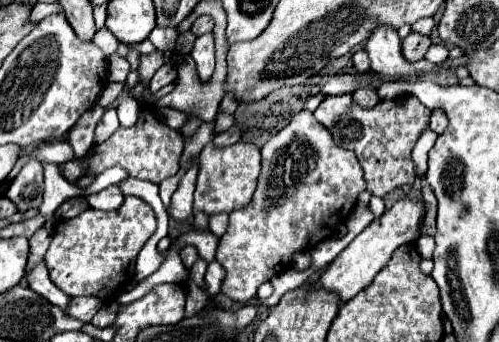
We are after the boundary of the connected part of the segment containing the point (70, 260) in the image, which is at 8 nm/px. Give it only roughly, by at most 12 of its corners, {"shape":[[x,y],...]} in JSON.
{"shape":[[154,210],[58,220],[44,256],[68,296],[108,302],[134,274]]}

